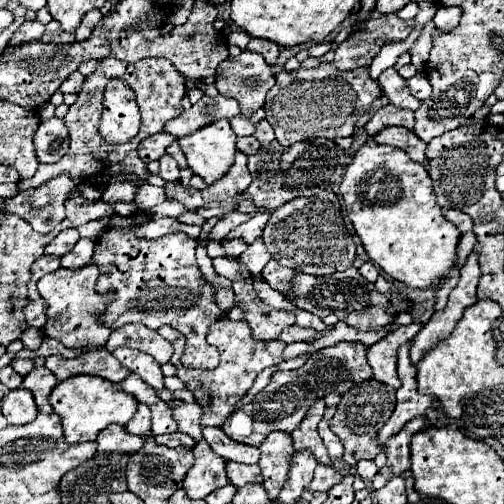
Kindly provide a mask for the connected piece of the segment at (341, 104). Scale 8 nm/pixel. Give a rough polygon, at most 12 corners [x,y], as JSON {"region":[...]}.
{"region":[[368,68],[278,72],[264,110],[282,146],[352,136],[382,96]]}

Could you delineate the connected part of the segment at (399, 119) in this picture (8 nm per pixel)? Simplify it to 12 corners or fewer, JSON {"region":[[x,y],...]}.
{"region":[[386,104],[366,128],[374,136],[386,126],[414,128],[414,112]]}

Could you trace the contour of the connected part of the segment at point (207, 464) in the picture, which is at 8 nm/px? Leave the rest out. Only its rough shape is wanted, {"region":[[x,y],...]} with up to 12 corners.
{"region":[[206,440],[194,446],[196,462],[182,486],[202,500],[228,484],[226,460]]}

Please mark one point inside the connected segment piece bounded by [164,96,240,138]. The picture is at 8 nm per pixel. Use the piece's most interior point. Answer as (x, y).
(207, 110)

